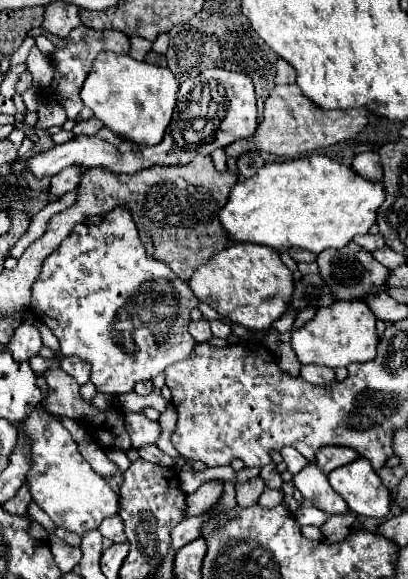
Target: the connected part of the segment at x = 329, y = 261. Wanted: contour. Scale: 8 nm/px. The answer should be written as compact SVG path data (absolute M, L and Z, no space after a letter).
M354 241L348 243L346 247L342 247L342 249L326 249L326 251L322 251L318 255L316 263L320 267L322 279L332 287L334 299L338 299L338 301L364 299L366 295L372 293L372 289L384 287L386 275L390 275L390 271L386 271L386 267L382 267L368 251L358 247Z

